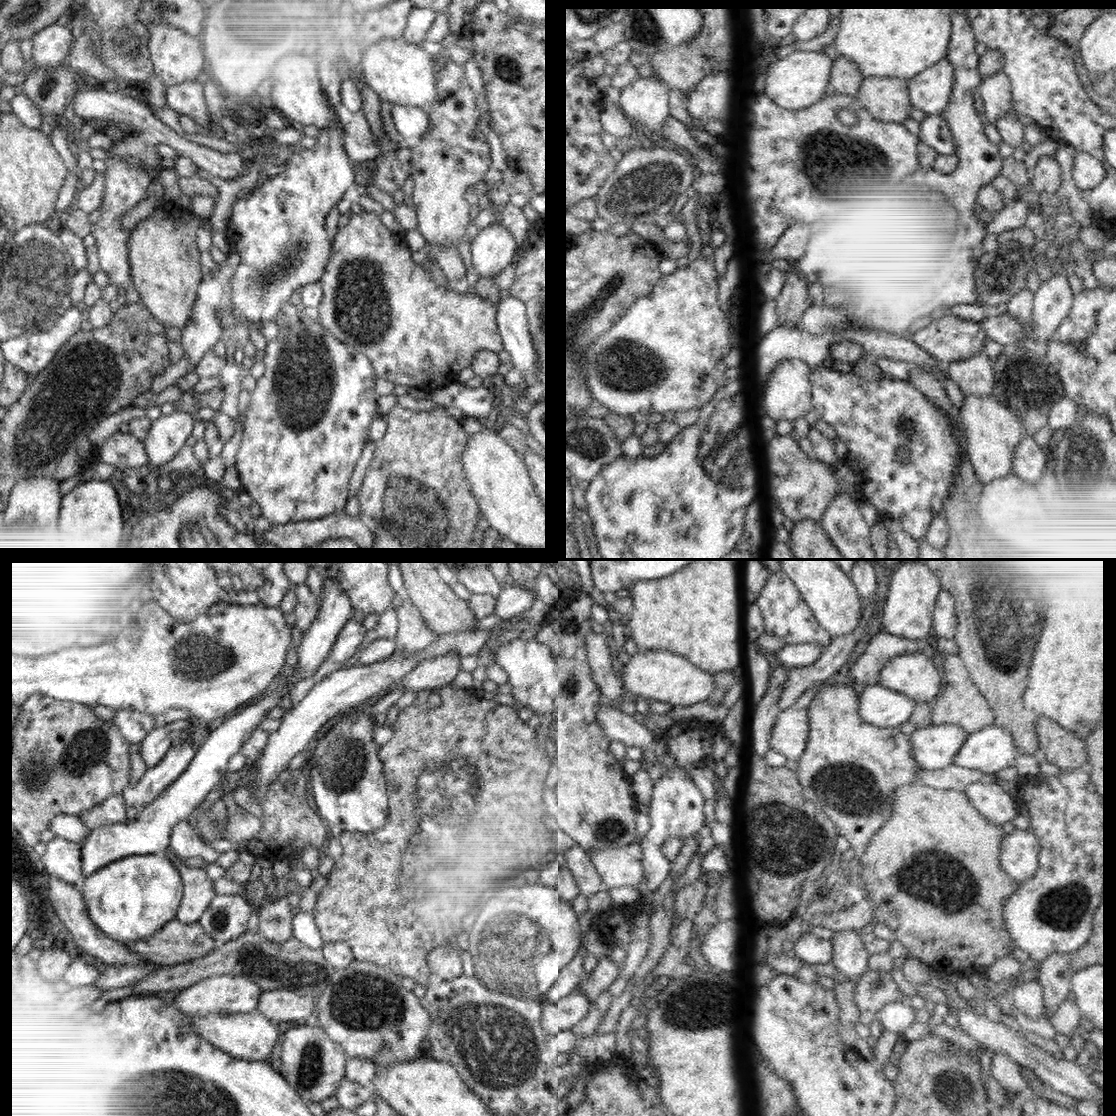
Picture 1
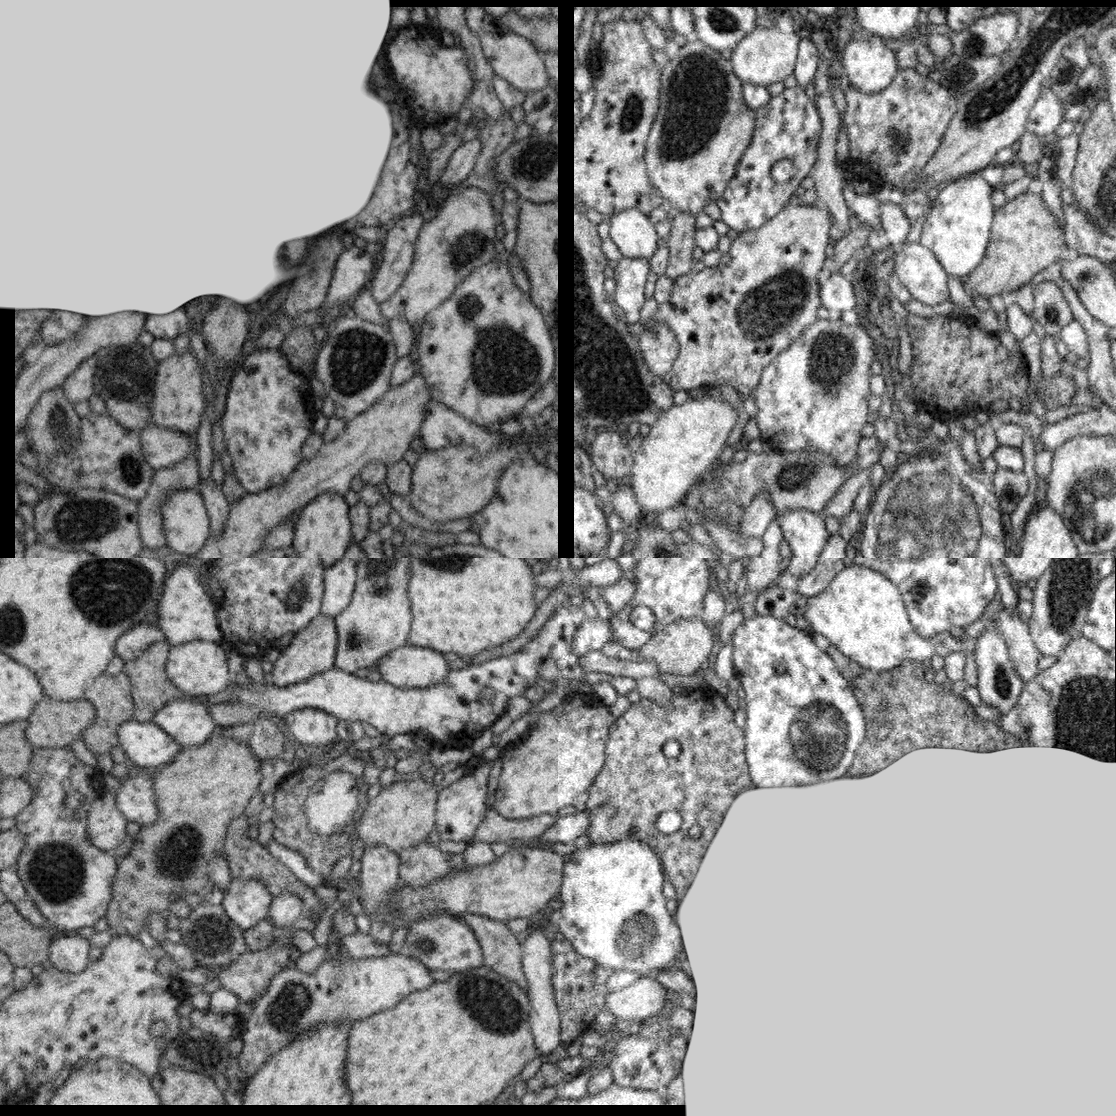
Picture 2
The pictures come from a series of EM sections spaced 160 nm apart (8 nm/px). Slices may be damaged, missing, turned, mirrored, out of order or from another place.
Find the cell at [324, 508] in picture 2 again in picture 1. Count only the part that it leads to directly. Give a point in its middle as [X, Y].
[835, 600]

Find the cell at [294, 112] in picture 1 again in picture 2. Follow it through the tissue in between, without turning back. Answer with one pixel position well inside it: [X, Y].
[871, 65]

